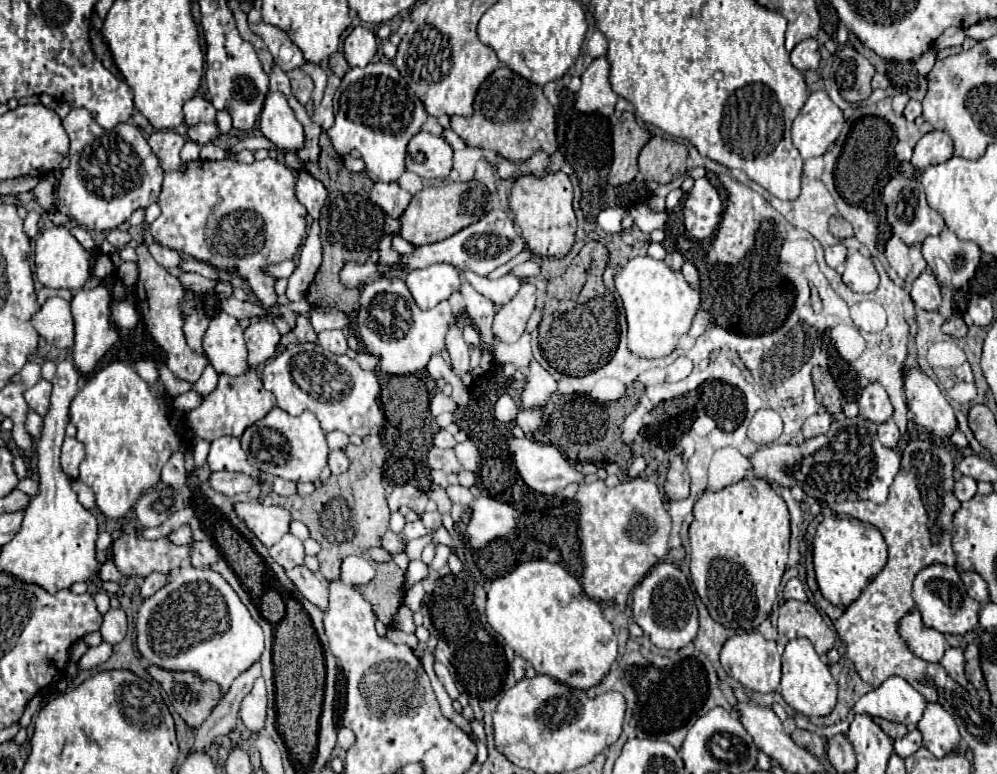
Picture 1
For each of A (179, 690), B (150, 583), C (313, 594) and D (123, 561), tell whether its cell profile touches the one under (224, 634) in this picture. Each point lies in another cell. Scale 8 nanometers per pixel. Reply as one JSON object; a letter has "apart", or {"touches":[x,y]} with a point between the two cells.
{"A":{"touches":[188,673]},"B":{"touches":[158,589]},"C":"apart","D":{"touches":[179,566]}}

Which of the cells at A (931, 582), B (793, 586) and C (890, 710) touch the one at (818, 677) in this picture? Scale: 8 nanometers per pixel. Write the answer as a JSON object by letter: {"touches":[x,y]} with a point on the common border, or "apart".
{"A":"apart","B":"apart","C":{"touches":[803,715]}}

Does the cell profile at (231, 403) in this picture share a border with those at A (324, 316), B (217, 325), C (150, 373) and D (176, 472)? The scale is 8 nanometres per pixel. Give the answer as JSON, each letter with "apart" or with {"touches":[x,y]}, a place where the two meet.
{"A":"apart","B":{"touches":[235,375]},"C":"apart","D":"apart"}

